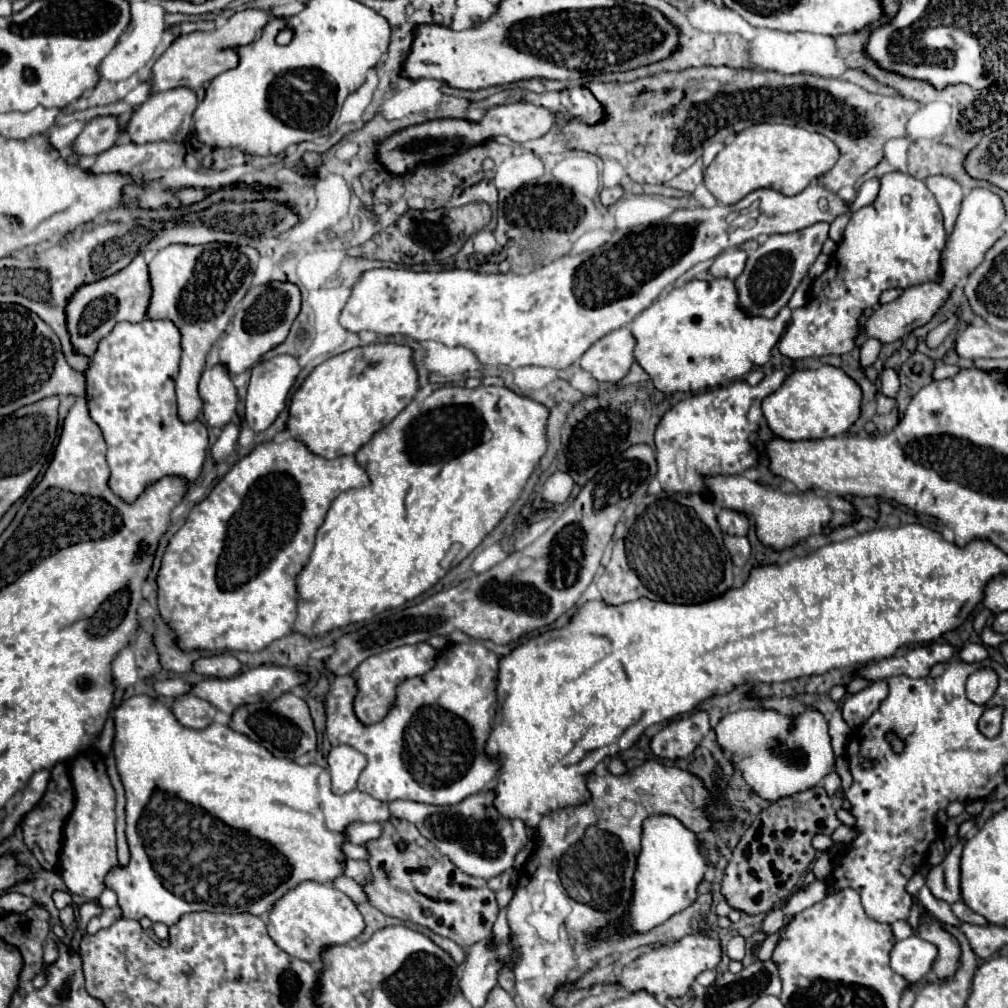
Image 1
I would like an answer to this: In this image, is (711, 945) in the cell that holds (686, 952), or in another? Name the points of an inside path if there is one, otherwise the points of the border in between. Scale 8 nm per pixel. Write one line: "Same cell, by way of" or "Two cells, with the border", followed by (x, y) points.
Same cell, by way of (690, 942), (701, 941)

